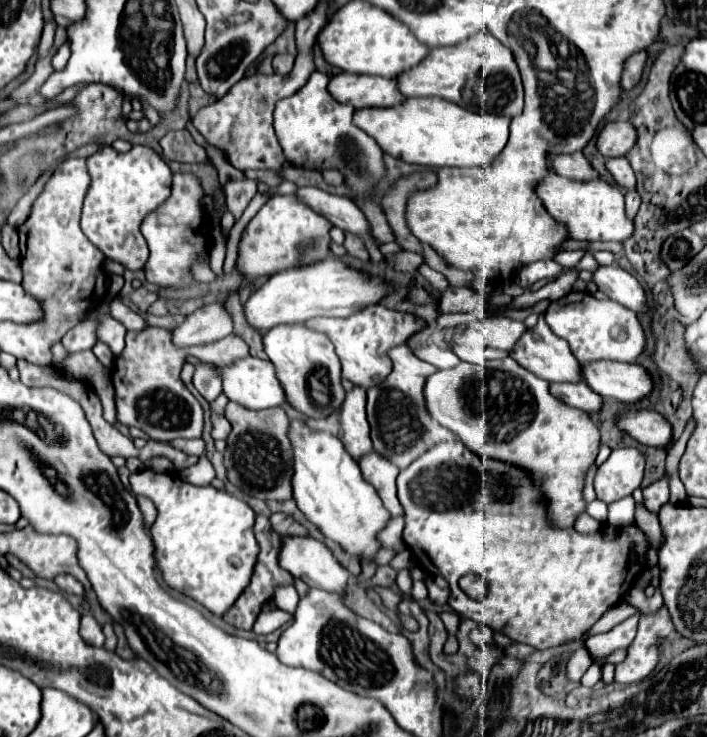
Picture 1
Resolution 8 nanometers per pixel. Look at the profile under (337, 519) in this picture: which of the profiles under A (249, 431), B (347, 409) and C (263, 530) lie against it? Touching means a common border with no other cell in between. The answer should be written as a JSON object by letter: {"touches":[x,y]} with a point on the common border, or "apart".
{"A":{"touches":[293,458]},"B":{"touches":[340,441]},"C":"apart"}

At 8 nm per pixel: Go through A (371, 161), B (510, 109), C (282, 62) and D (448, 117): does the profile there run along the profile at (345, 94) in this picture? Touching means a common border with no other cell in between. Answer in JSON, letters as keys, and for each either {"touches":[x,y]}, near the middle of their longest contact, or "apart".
{"A":{"touches":[336,99]},"B":{"touches":[398,88]},"C":"apart","D":{"touches":[381,107]}}

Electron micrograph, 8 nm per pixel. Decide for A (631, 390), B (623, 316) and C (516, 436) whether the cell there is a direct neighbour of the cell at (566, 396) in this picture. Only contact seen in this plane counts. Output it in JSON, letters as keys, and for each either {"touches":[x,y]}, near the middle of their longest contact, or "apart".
{"A":{"touches":[591,389]},"B":"apart","C":{"touches":[564,402]}}

